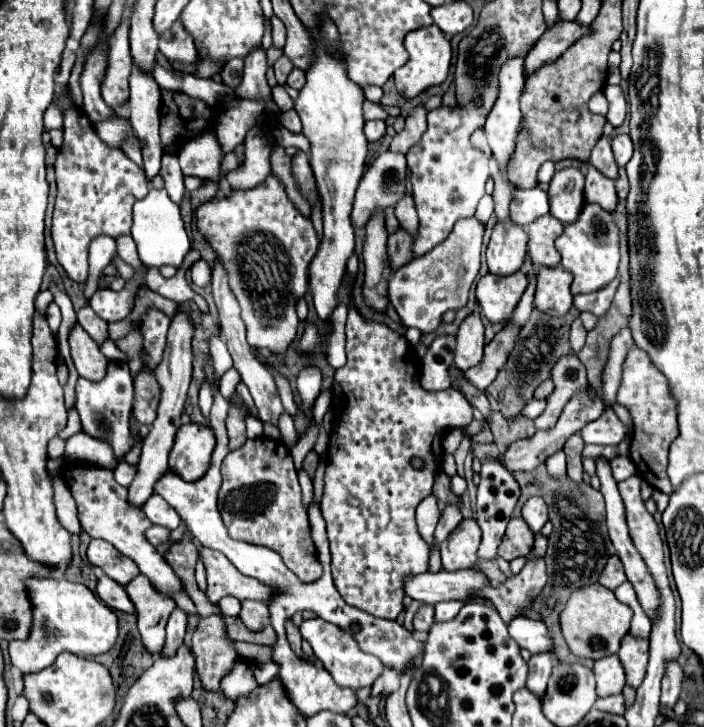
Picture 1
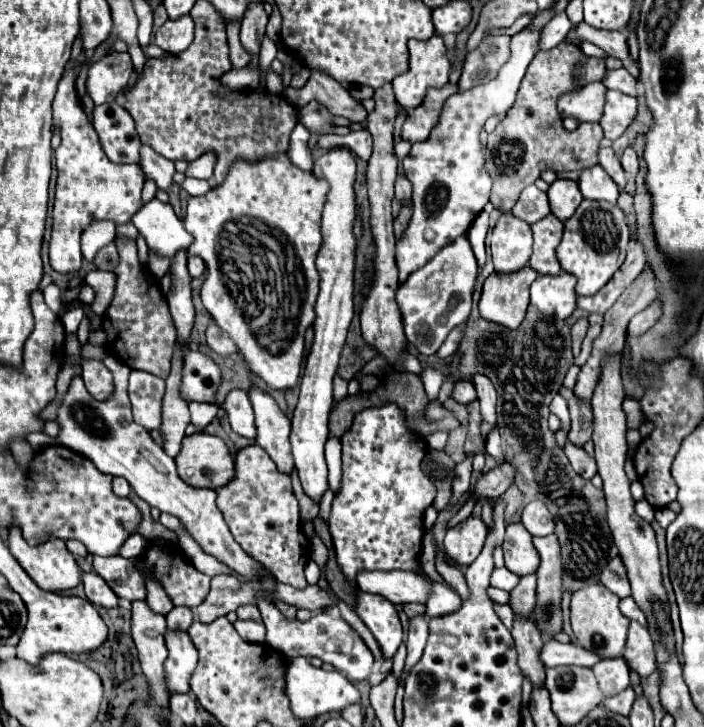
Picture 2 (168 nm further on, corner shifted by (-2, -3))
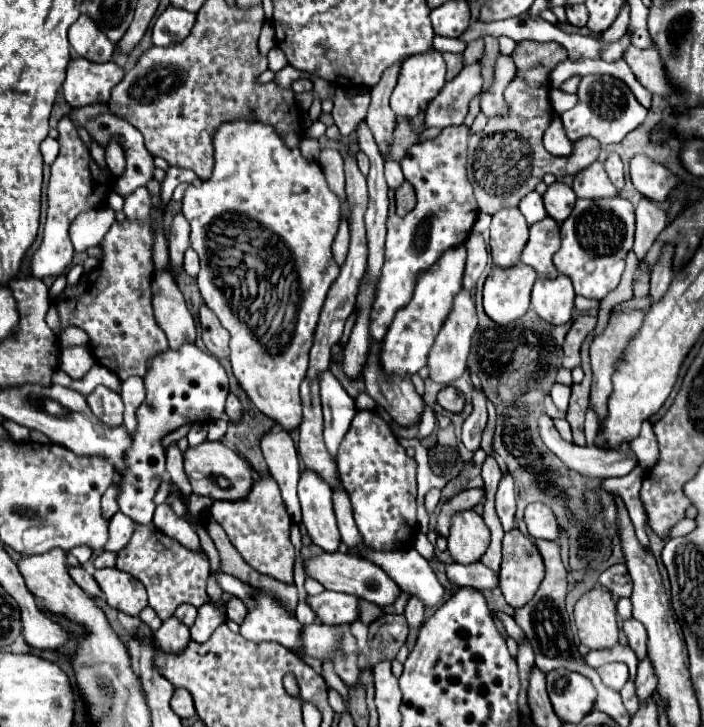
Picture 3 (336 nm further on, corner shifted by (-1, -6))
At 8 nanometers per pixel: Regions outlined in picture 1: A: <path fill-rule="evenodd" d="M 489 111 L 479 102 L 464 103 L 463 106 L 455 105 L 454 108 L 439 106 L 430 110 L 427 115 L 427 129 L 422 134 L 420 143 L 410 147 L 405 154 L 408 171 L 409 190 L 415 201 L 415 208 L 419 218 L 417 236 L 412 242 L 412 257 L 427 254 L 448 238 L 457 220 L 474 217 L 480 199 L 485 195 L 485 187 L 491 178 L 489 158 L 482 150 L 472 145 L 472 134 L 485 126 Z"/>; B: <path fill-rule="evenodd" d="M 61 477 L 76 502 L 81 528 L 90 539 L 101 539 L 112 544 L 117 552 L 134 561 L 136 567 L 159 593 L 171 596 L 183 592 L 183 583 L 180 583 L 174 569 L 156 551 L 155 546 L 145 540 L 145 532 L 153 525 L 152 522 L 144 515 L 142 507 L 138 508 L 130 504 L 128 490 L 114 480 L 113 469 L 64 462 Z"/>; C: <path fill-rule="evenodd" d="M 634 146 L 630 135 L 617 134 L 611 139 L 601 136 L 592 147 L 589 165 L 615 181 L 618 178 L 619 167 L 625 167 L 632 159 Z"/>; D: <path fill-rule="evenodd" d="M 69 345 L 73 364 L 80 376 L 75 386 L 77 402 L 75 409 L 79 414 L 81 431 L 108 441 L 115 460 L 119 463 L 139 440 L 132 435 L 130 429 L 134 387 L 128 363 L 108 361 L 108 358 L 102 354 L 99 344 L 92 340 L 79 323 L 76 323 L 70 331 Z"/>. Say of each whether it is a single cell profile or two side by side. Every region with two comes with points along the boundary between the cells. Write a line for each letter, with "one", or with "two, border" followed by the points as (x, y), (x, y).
A: one
B: one
C: two, border (611, 139), (612, 155), (619, 166)
D: two, border (109, 361), (105, 374), (101, 379), (91, 381), (80, 377)

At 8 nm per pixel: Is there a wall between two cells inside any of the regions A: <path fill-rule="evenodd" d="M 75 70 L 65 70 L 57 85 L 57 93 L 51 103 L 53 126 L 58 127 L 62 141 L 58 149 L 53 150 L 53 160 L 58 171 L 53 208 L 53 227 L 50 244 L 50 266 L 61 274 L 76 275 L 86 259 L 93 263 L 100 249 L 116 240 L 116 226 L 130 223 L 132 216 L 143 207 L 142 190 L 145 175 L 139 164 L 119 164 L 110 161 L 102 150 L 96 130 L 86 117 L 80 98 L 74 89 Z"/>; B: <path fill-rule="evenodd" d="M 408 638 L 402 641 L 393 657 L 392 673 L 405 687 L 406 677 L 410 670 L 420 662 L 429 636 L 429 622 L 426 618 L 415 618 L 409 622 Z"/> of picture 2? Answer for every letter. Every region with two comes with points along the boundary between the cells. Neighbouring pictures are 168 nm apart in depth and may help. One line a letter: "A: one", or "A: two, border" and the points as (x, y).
A: two, border (116, 225), (112, 221), (93, 221), (81, 233), (80, 249), (84, 259)
B: two, border (405, 642), (407, 655), (404, 659), (399, 679)

